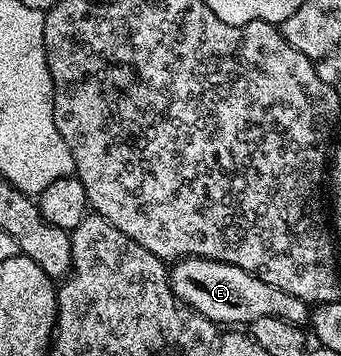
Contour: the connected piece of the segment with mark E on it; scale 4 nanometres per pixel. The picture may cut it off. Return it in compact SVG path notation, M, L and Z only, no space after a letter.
M202 257L180 258L169 269L169 285L183 304L221 327L241 327L244 321L246 324L264 317L278 317L292 325L304 326L311 317L310 306L303 299L287 295L287 291L263 283L263 279L253 273L222 261L208 261Z

